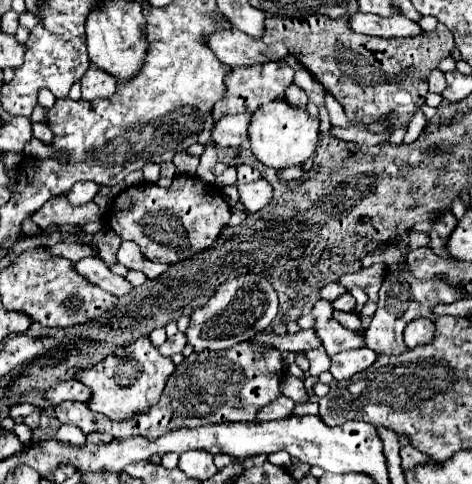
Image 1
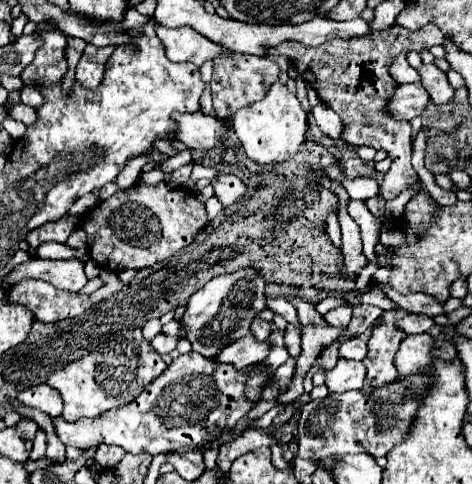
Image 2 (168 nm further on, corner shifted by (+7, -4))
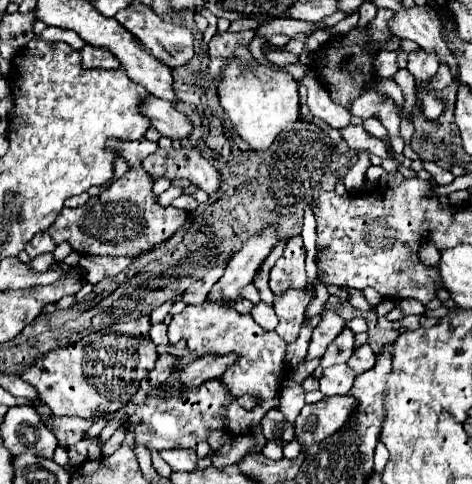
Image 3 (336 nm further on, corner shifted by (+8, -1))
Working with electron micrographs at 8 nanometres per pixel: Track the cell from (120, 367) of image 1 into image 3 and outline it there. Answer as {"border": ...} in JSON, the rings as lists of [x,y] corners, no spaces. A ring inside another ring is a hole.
{"border":[[[140,316],[126,324],[112,324],[106,330],[92,332],[90,336],[74,342],[74,346],[50,352],[40,364],[34,364],[22,380],[38,388],[40,400],[52,410],[54,416],[80,416],[90,418],[94,412],[114,412],[124,406],[140,386],[140,380],[148,376],[158,360],[156,346],[148,338],[150,318]],[[112,362],[134,362],[134,372],[120,372],[120,388],[114,376]]]}

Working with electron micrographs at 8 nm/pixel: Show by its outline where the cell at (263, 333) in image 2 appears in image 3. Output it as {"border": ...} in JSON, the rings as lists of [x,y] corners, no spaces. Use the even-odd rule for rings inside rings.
{"border":[[[210,302],[186,306],[180,314],[176,314],[168,326],[168,338],[170,338],[170,344],[184,338],[188,342],[190,352],[196,352],[198,356],[228,354],[228,352],[236,352],[240,356],[238,362],[232,368],[228,368],[224,376],[220,376],[220,382],[224,382],[224,386],[228,386],[234,396],[242,396],[242,394],[254,396],[256,406],[252,410],[246,410],[240,404],[232,404],[228,408],[226,432],[254,434],[258,438],[258,446],[254,450],[262,450],[262,446],[266,444],[266,438],[262,434],[260,420],[270,408],[278,408],[280,386],[282,386],[282,382],[278,382],[278,376],[286,372],[286,366],[284,366],[286,342],[276,332],[266,332],[260,324],[254,322],[250,314],[238,314],[234,308],[212,306]]]}

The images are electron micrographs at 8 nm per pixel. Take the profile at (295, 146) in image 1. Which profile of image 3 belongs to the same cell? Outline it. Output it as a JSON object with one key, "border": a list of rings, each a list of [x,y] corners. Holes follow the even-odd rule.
{"border":[[[248,48],[236,50],[232,66],[224,72],[224,82],[218,86],[220,106],[228,114],[234,130],[252,150],[268,150],[278,134],[290,130],[300,120],[300,96],[298,82],[280,70],[254,62]]]}

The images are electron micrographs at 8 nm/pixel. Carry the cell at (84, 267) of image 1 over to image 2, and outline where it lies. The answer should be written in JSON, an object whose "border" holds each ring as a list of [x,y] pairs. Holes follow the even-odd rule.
{"border":[[[31,259],[25,261],[3,279],[5,287],[13,287],[23,279],[41,279],[51,283],[55,289],[63,289],[69,293],[77,293],[85,287],[87,277],[83,271],[83,263],[79,259],[65,261],[47,261],[47,259]]]}

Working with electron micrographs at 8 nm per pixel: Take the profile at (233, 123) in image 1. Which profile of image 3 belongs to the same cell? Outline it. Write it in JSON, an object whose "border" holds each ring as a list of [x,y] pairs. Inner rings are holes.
{"border":[[[150,96],[148,102],[144,102],[144,106],[140,106],[140,110],[144,110],[144,114],[148,114],[152,126],[162,136],[168,136],[172,140],[188,138],[192,134],[192,130],[194,130],[192,120],[186,114],[178,112],[172,102],[158,100],[158,98]]]}

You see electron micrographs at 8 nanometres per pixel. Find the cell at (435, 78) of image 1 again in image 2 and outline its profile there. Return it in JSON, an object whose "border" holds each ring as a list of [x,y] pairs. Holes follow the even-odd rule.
{"border":[[[409,83],[399,85],[393,97],[389,97],[389,105],[385,107],[389,115],[397,117],[399,121],[407,121],[413,117],[419,117],[429,101],[429,95],[425,95],[421,83]]]}

